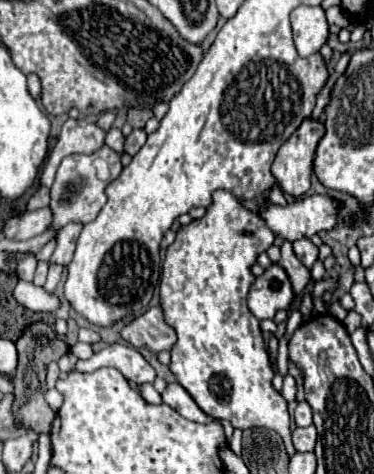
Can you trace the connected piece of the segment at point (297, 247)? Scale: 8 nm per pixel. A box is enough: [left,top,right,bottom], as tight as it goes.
[292,239,318,269]

